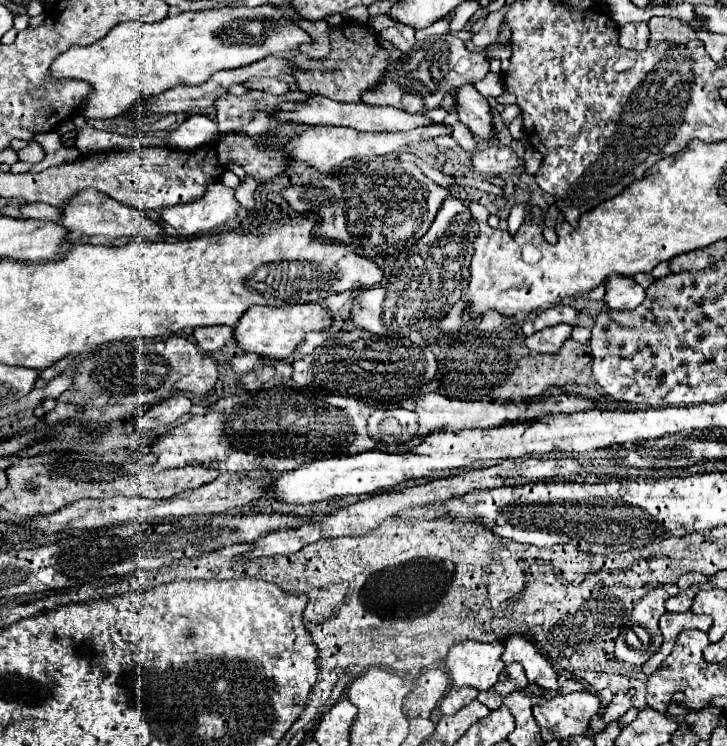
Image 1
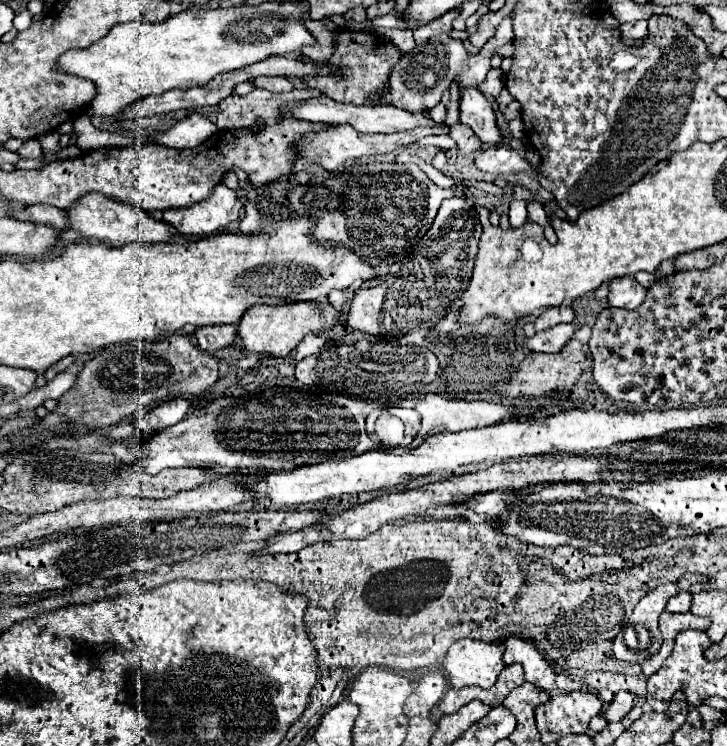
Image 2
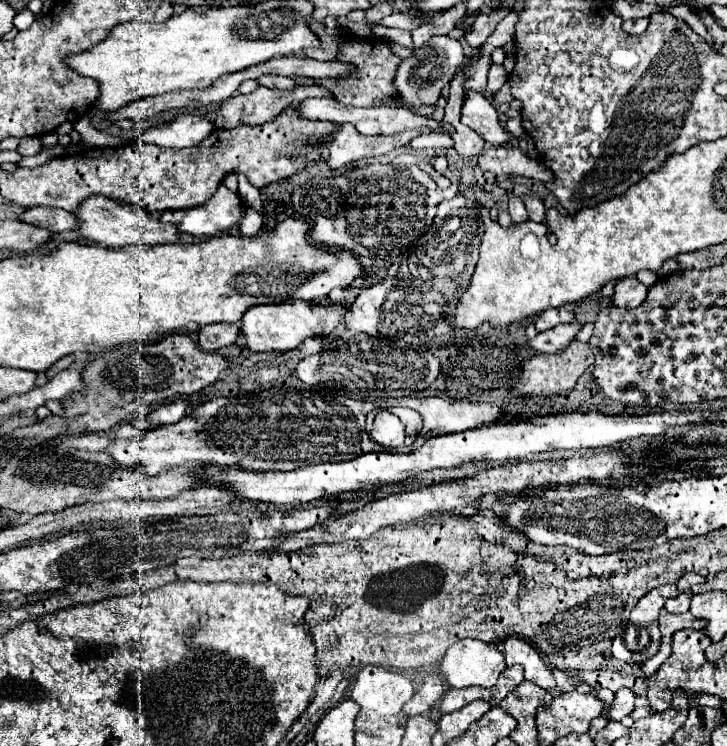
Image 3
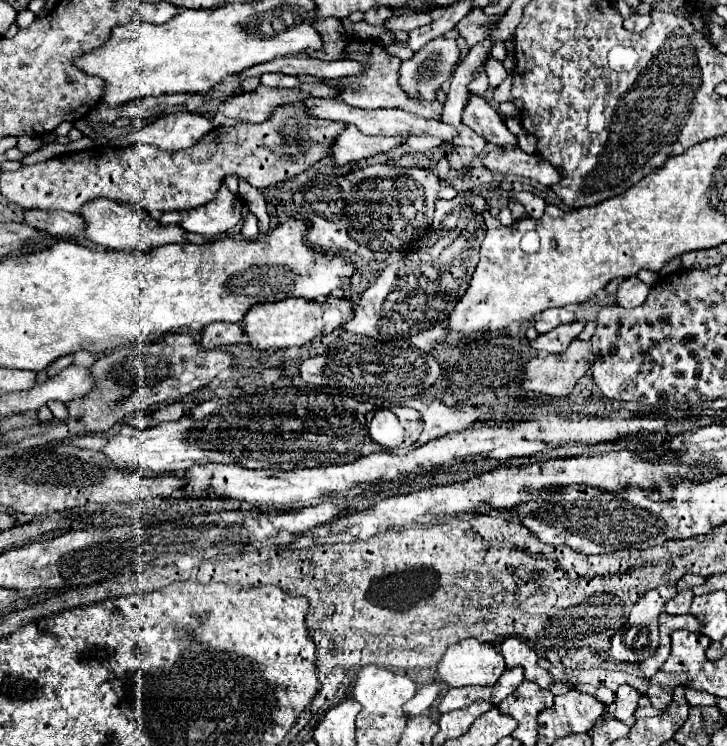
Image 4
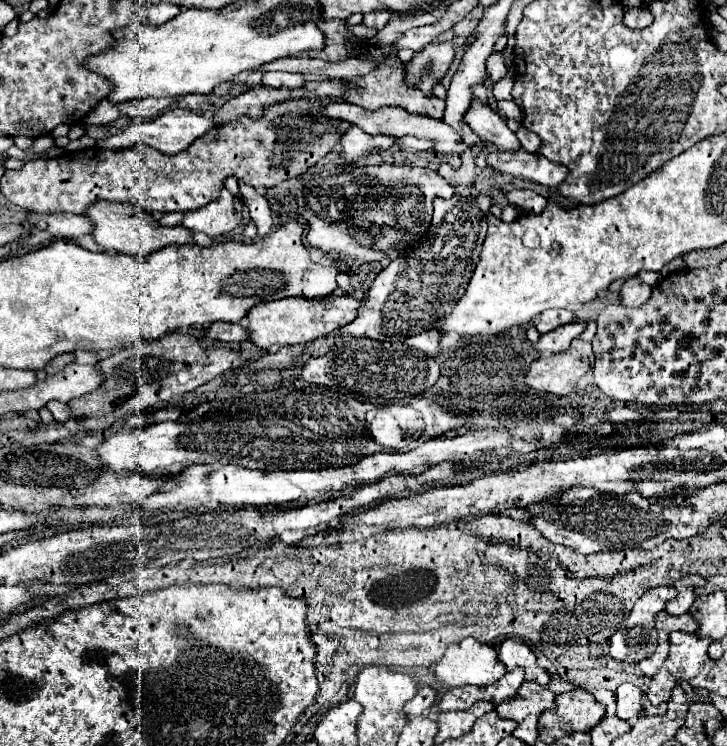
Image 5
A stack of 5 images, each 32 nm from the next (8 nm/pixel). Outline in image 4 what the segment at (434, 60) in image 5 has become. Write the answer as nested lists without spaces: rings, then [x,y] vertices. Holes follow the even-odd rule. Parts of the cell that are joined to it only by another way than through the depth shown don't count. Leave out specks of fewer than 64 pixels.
[[[434,38],[424,44],[424,48],[414,52],[410,60],[402,62],[398,84],[408,96],[432,102],[436,100],[436,92],[454,74],[458,64],[460,48],[456,40]]]

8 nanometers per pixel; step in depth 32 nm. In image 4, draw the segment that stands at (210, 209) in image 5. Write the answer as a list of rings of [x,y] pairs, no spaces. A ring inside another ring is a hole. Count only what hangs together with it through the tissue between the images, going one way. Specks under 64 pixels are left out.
[[[226,186],[220,188],[220,196],[210,200],[208,204],[196,210],[184,212],[166,212],[162,214],[162,224],[176,224],[186,232],[202,234],[206,238],[216,238],[230,228],[234,228],[242,218],[242,200],[240,196],[232,194]]]

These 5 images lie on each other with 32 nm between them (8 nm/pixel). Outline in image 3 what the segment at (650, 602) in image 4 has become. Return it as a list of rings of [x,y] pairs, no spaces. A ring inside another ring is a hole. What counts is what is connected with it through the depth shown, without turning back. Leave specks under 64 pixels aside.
[[[664,584],[640,598],[640,602],[630,614],[626,630],[614,638],[614,658],[624,660],[628,664],[642,664],[658,652],[662,640],[658,630],[658,614],[664,608],[666,600],[672,596],[678,596],[676,586]]]

